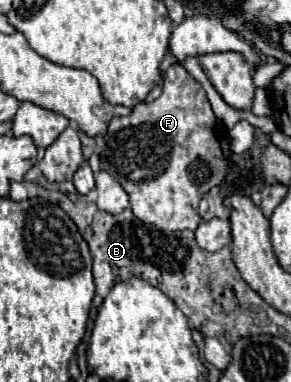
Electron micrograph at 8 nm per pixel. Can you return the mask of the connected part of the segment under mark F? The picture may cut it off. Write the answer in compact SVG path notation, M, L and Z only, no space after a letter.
M174 64L164 74L164 88L160 98L154 102L140 102L134 106L132 114L122 118L112 118L108 132L102 136L104 148L100 152L102 170L116 178L130 196L130 208L138 220L144 224L154 224L160 230L196 230L202 218L196 208L202 196L216 184L222 182L224 170L228 166L226 152L218 138L218 120L210 108L204 88L180 66Z

